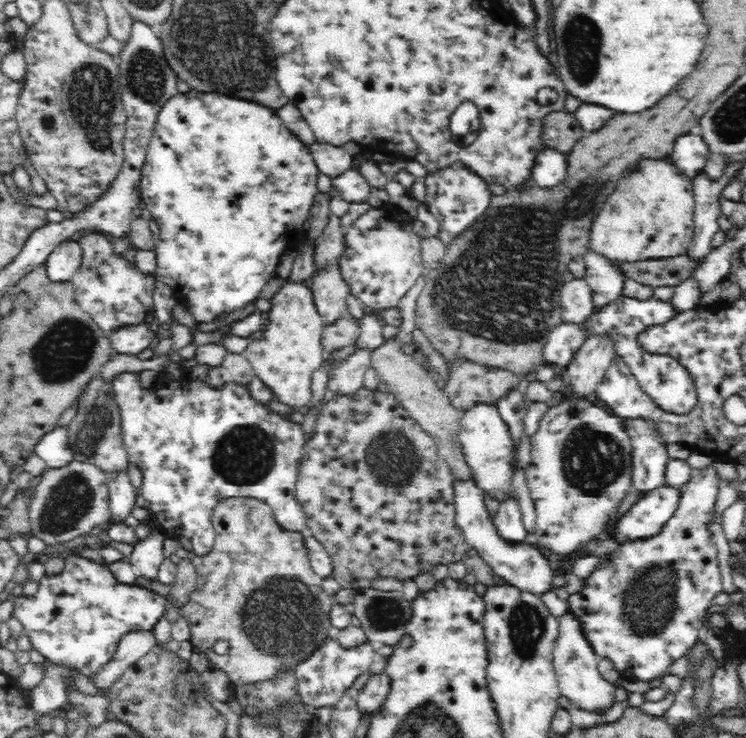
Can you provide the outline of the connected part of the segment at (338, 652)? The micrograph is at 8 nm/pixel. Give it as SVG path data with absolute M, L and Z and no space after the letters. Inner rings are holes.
M331 631L328 637L322 638L319 645L305 659L294 666L302 701L312 708L333 707L343 694L346 694L346 690L354 686L356 678L370 670L372 662L381 659L376 651L370 642L353 647L343 647Z

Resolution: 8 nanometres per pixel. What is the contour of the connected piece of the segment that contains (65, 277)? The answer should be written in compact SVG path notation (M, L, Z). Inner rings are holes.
M76 239L62 242L45 263L48 277L53 282L68 282L80 269L83 249Z

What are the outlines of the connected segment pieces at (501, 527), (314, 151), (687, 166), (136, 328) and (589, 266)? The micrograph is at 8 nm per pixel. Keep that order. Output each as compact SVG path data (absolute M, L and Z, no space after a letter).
M513 498L500 503L498 512L493 518L493 524L498 537L502 537L510 544L523 542L527 536L518 503Z
M314 142L309 144L309 151L320 172L330 178L334 178L351 168L353 156L341 146Z
M694 131L679 134L674 139L670 160L691 178L702 171L708 154L707 144Z
M132 324L110 332L111 347L116 353L136 355L142 349L149 348L156 331L152 326Z
M589 251L584 258L584 280L592 290L592 303L596 313L614 303L623 294L625 277L619 266L603 255Z

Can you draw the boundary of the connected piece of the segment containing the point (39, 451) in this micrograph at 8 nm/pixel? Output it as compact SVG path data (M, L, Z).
M56 426L34 445L36 456L40 456L47 464L47 468L61 467L68 464L74 455L66 434L66 427Z

